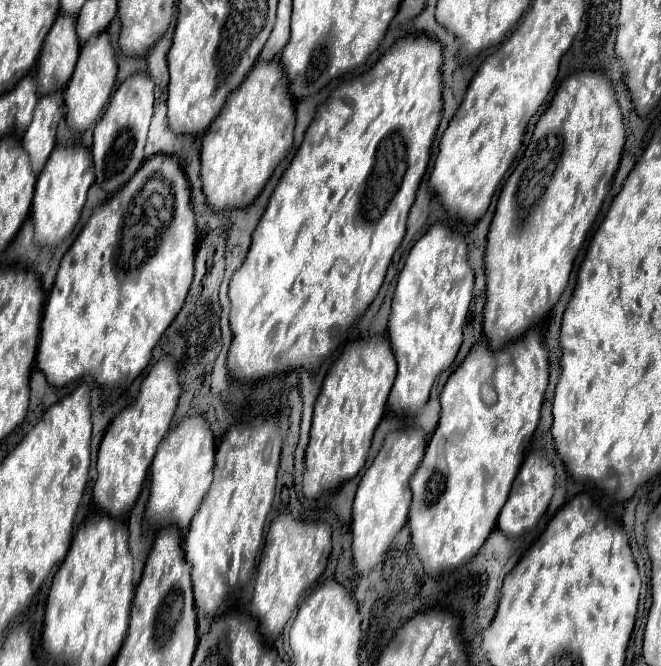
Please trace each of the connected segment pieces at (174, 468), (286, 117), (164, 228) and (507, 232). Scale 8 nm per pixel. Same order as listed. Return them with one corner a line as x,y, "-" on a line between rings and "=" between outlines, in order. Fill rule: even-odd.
202,415
186,417
174,431
170,431
162,439
150,469
150,497
144,515
146,525
176,525
180,531
186,531
190,527
190,521
212,483
214,453
214,435
=
278,59
258,61
246,81
230,93
222,113
202,141
200,179
206,203
214,209
248,207
264,189
276,165
288,153
294,131
294,99
288,93
286,73
=
170,155
150,157
142,169
104,205
96,207
74,245
62,257
50,291
36,363
54,387
64,387
82,375
92,375
98,385
132,383
150,363
152,349
184,305
194,277
196,219
190,203
188,179
-
158,195
164,209
158,209
=
580,71
566,77
560,83
550,107
536,123
524,157
508,177
488,231
488,247
484,255
484,335
488,337
492,351
498,351
512,339
522,337
532,325
538,325
564,293
574,259
612,187
624,141
626,129
610,79
600,71

